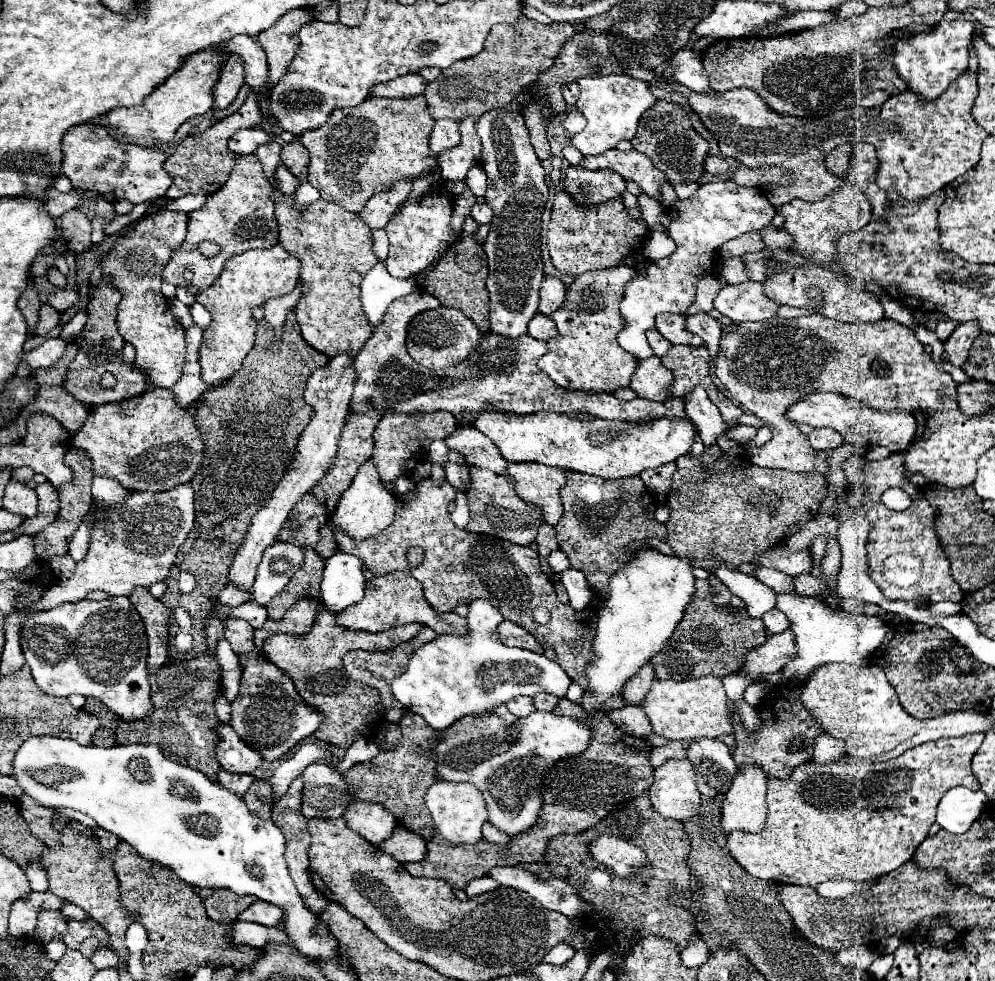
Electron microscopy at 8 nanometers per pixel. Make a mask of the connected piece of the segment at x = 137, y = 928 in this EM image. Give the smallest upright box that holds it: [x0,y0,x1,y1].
[125,922,148,963]

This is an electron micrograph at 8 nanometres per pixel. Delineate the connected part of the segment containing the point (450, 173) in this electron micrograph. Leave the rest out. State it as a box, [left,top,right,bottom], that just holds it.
[440,119,482,181]

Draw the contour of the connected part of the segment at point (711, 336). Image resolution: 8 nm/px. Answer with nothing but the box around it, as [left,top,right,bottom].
[686,311,722,363]

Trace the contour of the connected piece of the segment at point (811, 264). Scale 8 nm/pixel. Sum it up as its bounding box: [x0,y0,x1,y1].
[762,181,884,323]

